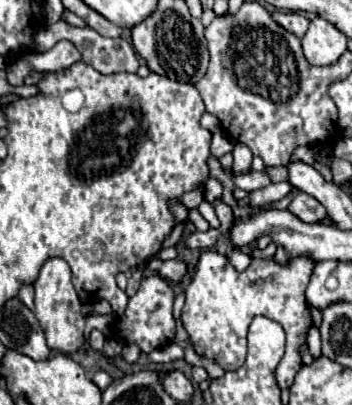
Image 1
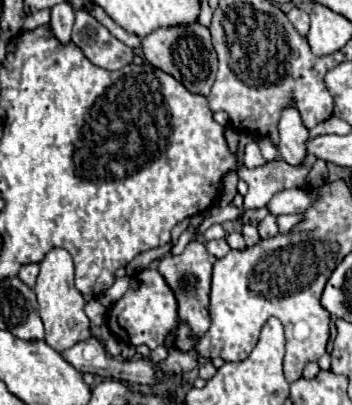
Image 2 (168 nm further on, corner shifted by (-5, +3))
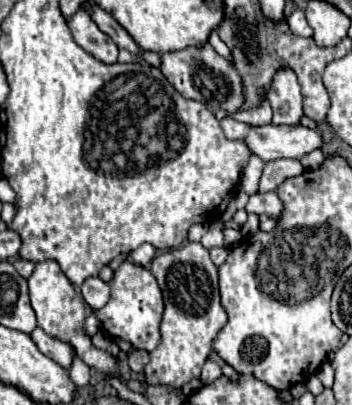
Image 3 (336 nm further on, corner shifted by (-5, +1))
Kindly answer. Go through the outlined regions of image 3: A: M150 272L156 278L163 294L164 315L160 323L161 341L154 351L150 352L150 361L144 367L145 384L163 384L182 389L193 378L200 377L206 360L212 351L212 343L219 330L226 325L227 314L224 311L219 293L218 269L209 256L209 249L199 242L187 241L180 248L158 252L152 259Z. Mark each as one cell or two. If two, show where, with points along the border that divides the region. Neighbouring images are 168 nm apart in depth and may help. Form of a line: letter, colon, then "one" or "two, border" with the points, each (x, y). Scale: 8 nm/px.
A: one

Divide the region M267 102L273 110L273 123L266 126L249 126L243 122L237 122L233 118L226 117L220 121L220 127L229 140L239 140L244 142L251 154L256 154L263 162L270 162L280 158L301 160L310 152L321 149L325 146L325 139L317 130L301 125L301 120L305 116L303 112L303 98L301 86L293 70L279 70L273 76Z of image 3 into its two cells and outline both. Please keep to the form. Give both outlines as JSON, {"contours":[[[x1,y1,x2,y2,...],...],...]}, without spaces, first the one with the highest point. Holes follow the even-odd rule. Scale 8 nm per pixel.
{"contours":[[[279,70,273,76,267,102,277,126,298,126,305,116,301,86,293,70]],[[226,117,220,121,220,127,229,140,239,140,244,142,251,154,256,154,263,160,263,162,270,162,271,160,277,160,280,158,287,158,292,160,301,160,310,152,321,149,325,146,325,139,320,135,317,130,305,127,303,125,298,126,277,126,274,123,267,124,266,126,249,126,249,124,243,124,243,122,237,122,233,118]]]}

